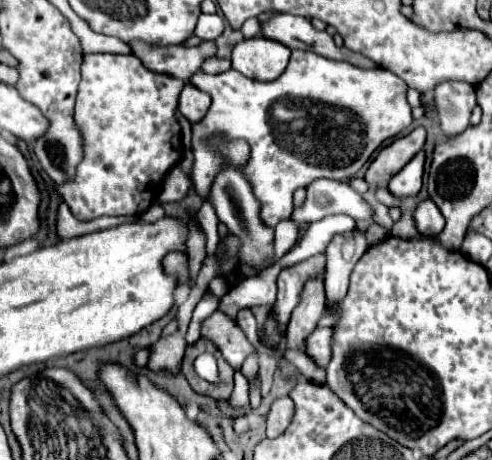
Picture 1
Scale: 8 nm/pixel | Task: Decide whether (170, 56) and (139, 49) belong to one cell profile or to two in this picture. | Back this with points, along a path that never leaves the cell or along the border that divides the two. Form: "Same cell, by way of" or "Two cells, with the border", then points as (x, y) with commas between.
Same cell, by way of (154, 54)

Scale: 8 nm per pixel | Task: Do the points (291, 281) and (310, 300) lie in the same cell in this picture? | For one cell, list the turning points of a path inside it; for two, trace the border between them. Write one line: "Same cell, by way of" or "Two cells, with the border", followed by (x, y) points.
Two cells, with the border (284, 331), (291, 313), (299, 304), (303, 285), (310, 278), (315, 278), (318, 274), (324, 274)

